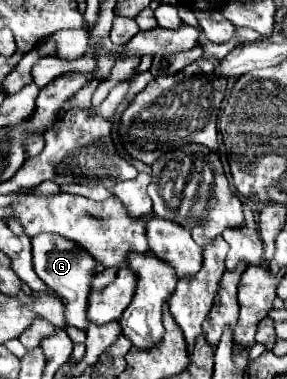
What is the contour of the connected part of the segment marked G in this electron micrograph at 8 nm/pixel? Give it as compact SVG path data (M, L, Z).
M56 233L50 235L38 235L32 239L32 257L34 257L34 271L36 275L50 287L54 289L62 301L66 303L66 321L68 325L74 325L78 329L86 329L88 319L86 319L86 305L88 305L88 295L90 295L90 285L94 281L96 267L94 257L86 253L80 245L74 245L74 241L66 241L66 237L58 237Z

